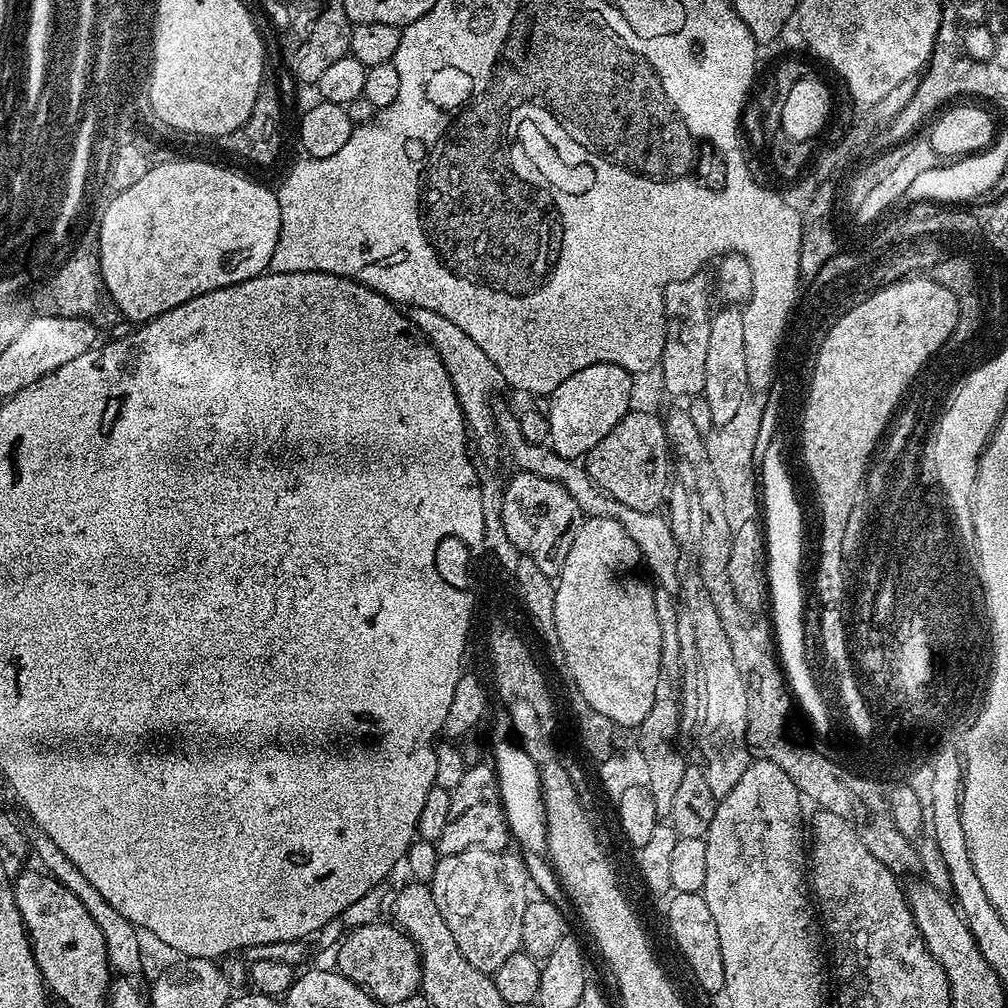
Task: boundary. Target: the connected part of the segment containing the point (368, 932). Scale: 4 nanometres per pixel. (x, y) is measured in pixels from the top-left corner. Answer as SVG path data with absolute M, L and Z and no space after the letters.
M375 922L351 929L339 941L334 968L350 978L350 982L366 989L382 1006L394 1006L421 991L420 953L405 932L395 923L387 923Z

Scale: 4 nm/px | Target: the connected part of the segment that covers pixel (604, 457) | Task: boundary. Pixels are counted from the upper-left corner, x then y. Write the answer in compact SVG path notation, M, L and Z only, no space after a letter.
M628 411L616 426L586 455L586 469L593 484L630 510L657 511L670 474L670 449L665 423L653 413Z

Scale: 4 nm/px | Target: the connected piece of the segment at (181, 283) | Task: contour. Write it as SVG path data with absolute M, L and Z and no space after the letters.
M168 160L165 164L153 163L130 190L118 194L105 208L100 232L100 270L110 298L118 306L121 317L125 321L147 322L155 316L166 314L166 310L174 310L174 306L182 306L190 302L190 298L198 298L210 290L218 290L222 286L234 286L238 282L246 282L255 276L269 271L268 263L274 254L274 246L278 246L278 230L280 229L280 207L273 189L259 184L256 180L247 180L220 164L211 164L208 160Z

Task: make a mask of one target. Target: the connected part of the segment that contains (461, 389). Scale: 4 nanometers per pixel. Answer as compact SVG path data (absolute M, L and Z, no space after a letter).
M408 308L406 315L408 321L415 324L416 329L434 346L438 358L442 358L442 366L446 366L446 374L450 374L450 382L456 391L460 408L464 411L464 422L470 433L475 455L477 457L480 455L484 459L485 468L482 468L478 476L482 485L484 505L489 513L499 513L502 506L499 468L502 449L498 434L495 432L492 406L497 397L501 395L499 392L505 391L506 388L502 374L498 374L498 366L494 366L494 362L490 362L490 358L486 358L486 353L457 324L450 322L450 318L445 318L434 310L422 310L421 308Z

